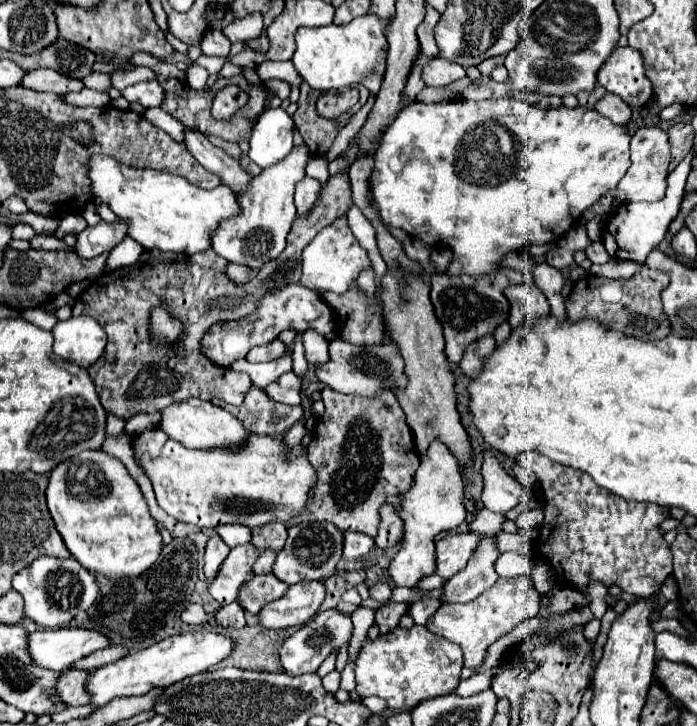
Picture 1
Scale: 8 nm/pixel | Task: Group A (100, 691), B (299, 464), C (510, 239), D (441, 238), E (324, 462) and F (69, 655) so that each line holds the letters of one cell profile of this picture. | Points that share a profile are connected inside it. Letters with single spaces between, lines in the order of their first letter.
A
B
C D
E
F

